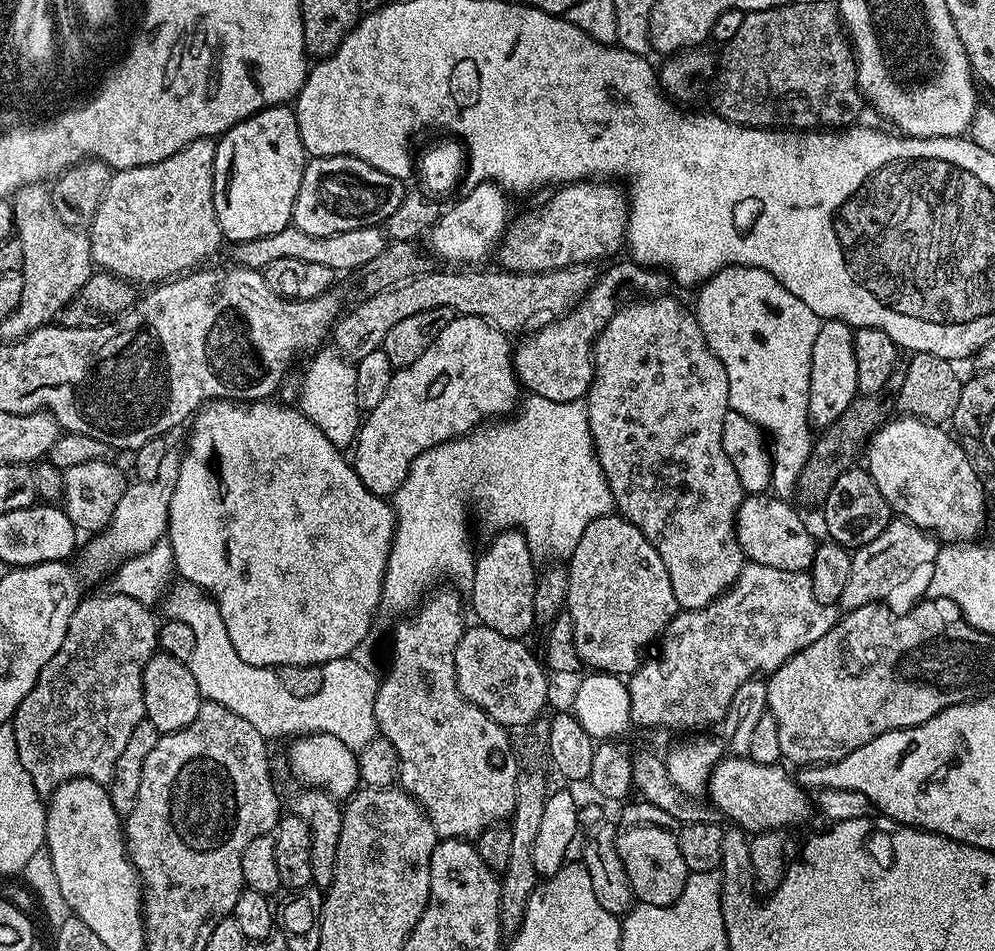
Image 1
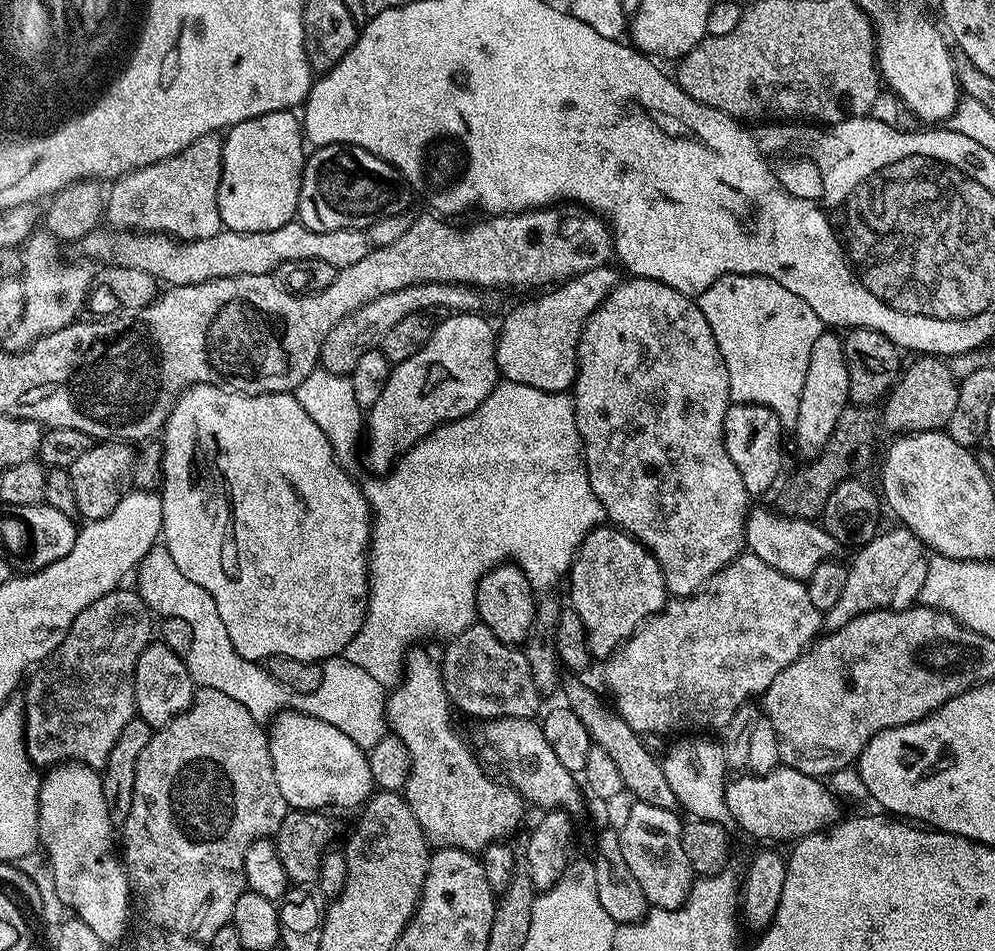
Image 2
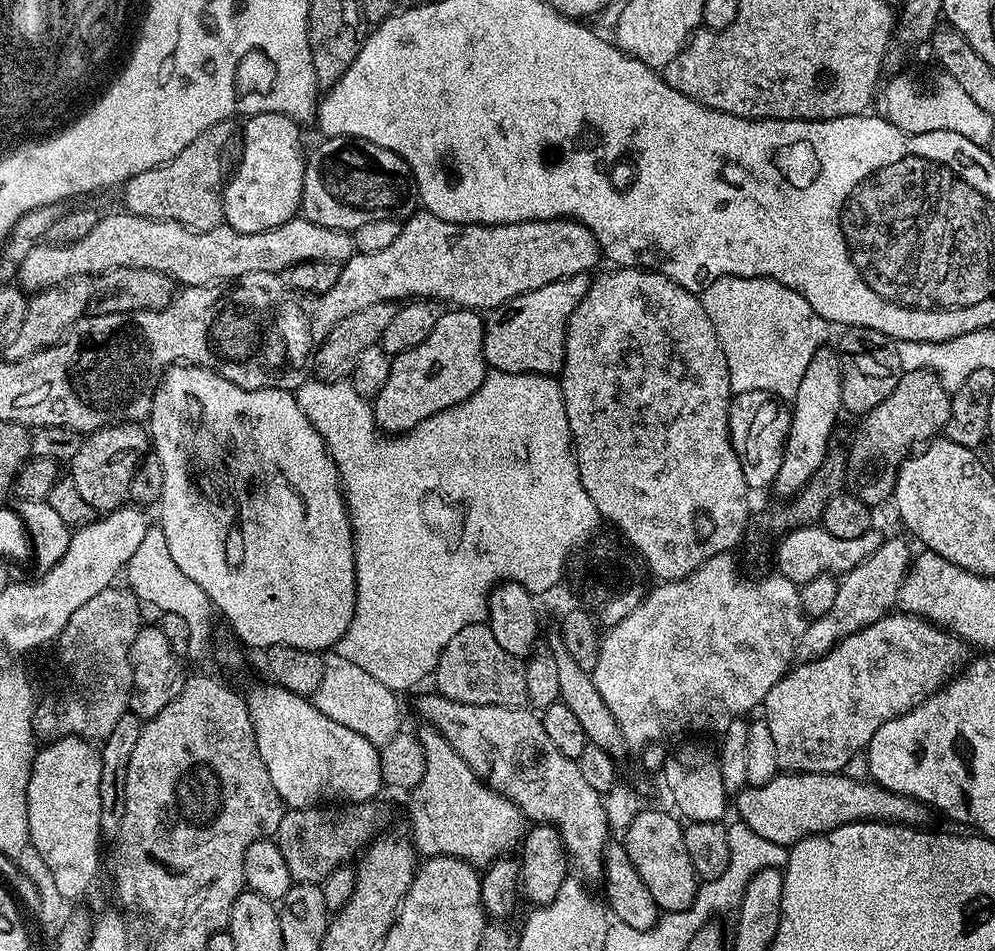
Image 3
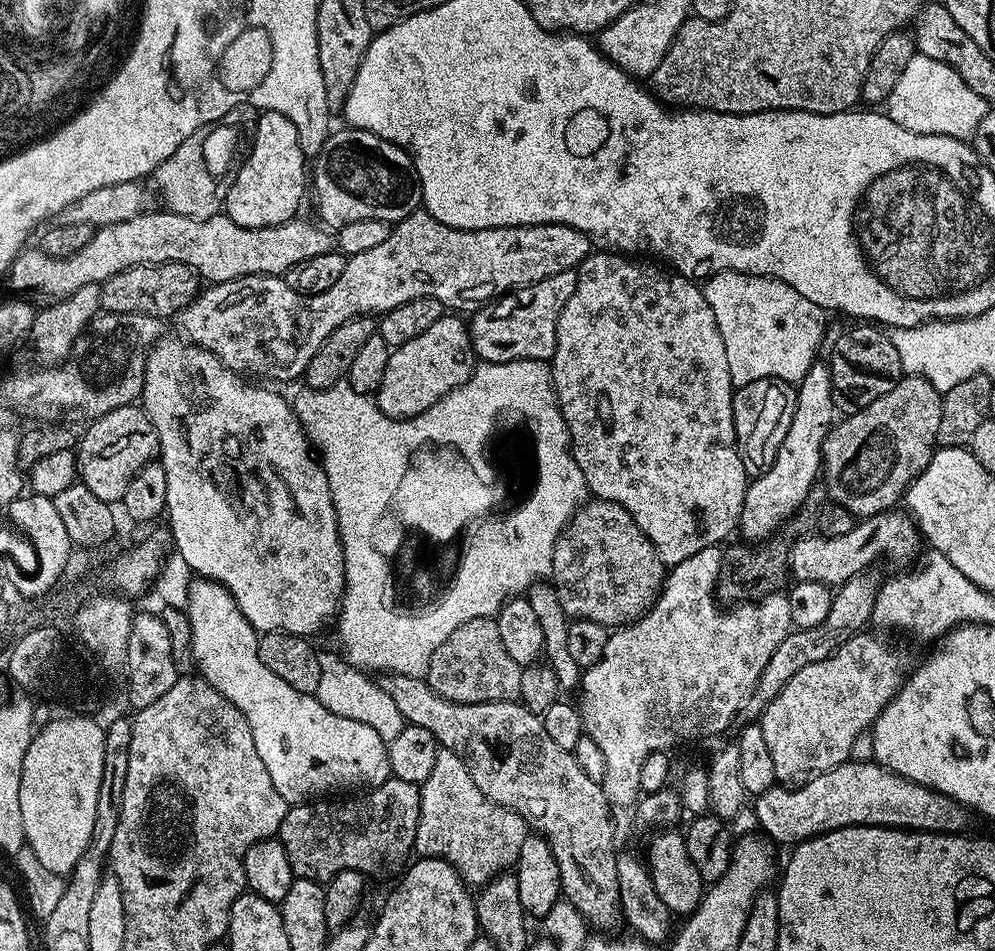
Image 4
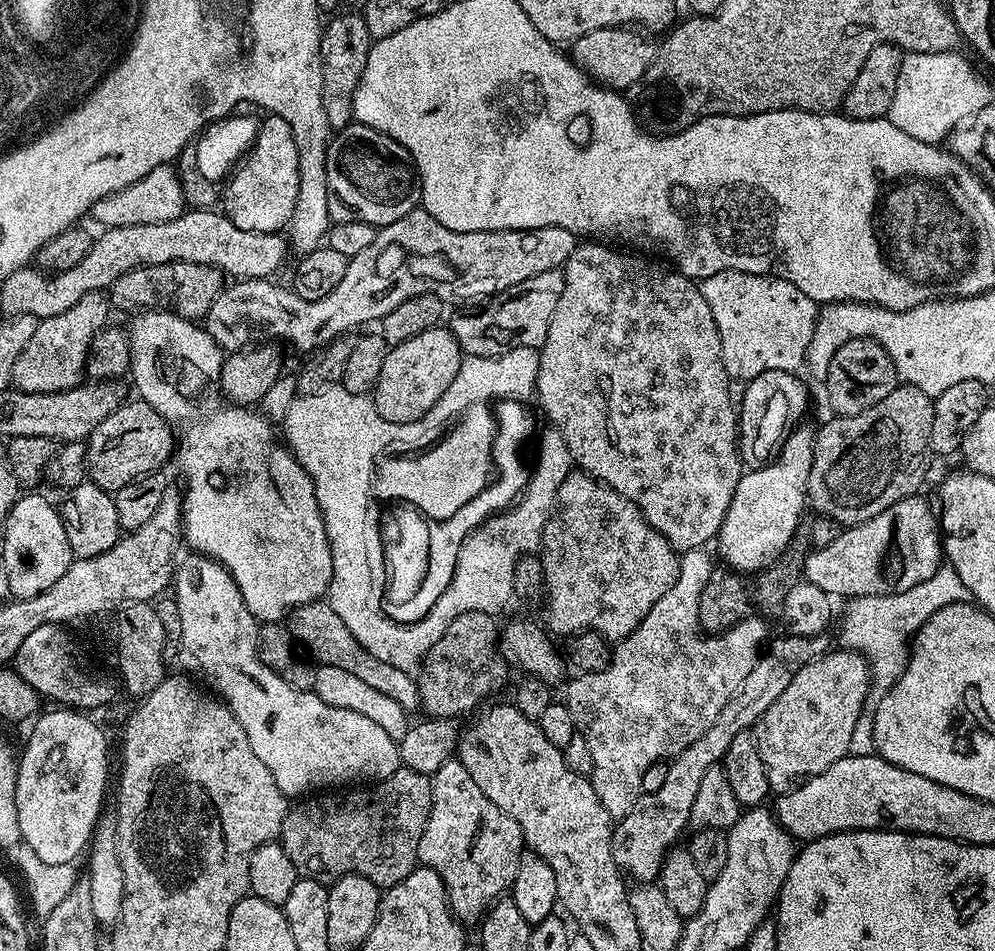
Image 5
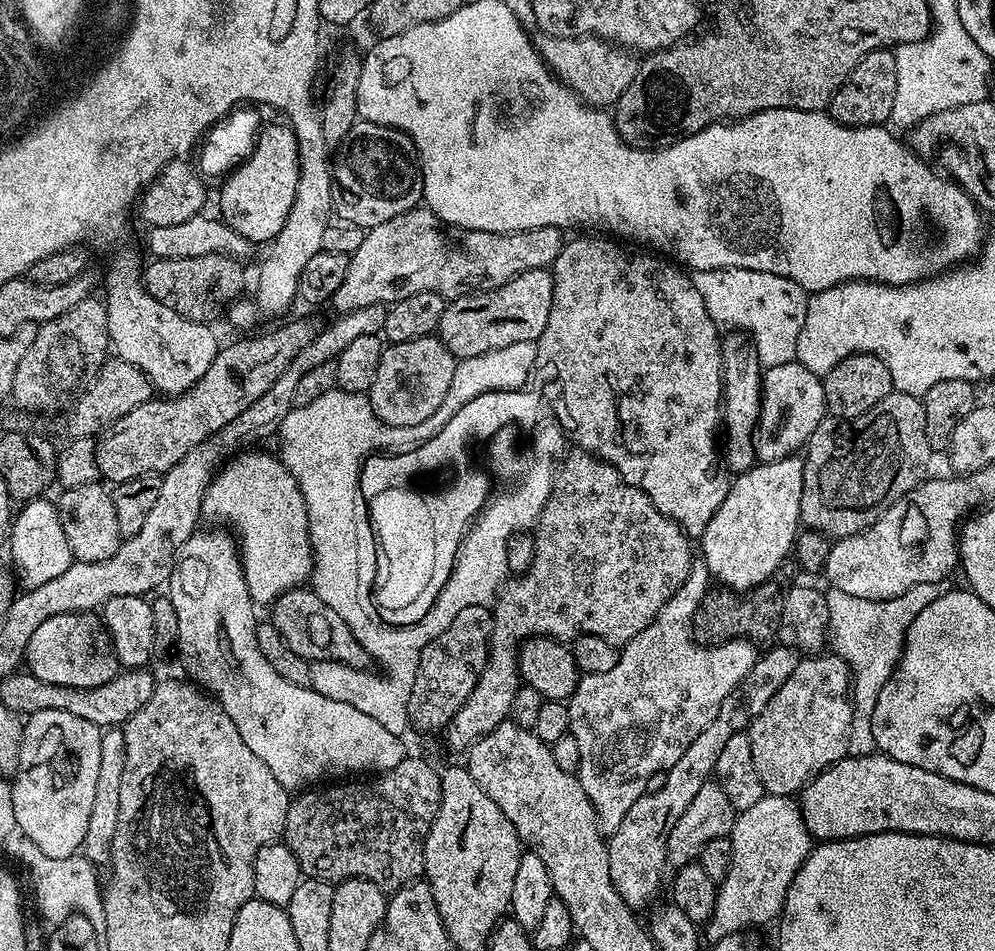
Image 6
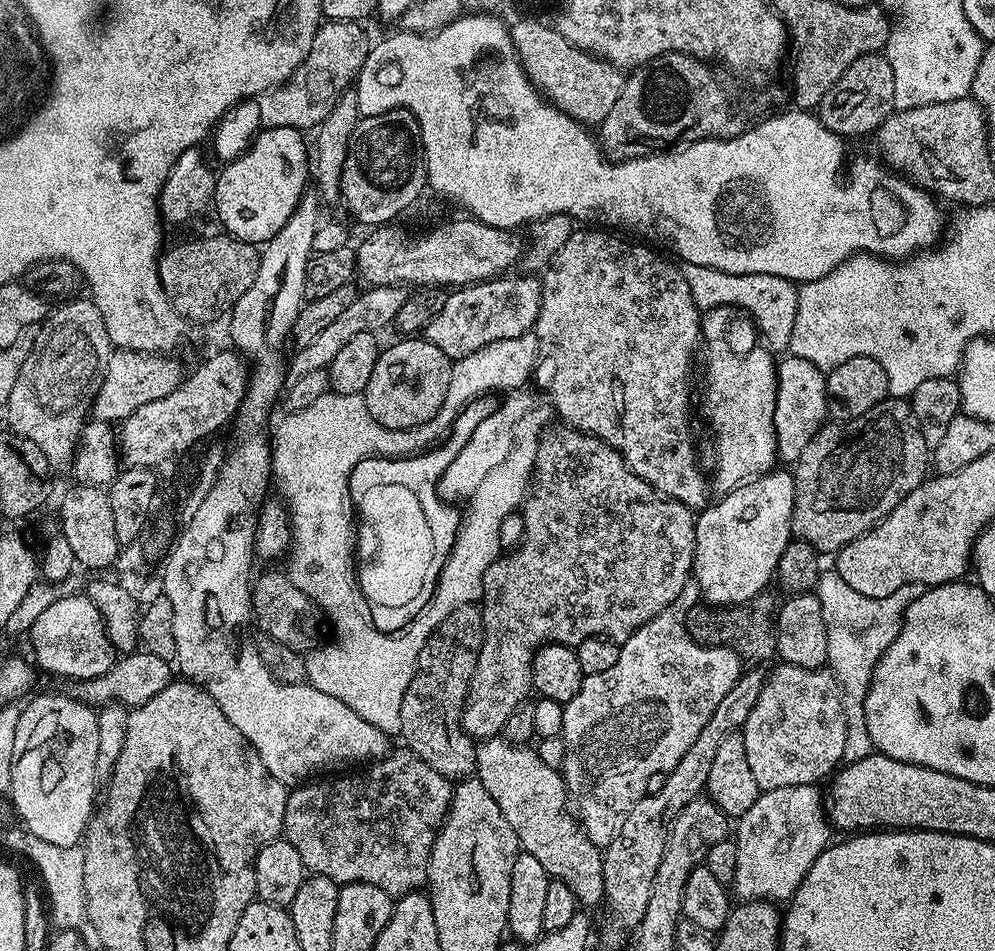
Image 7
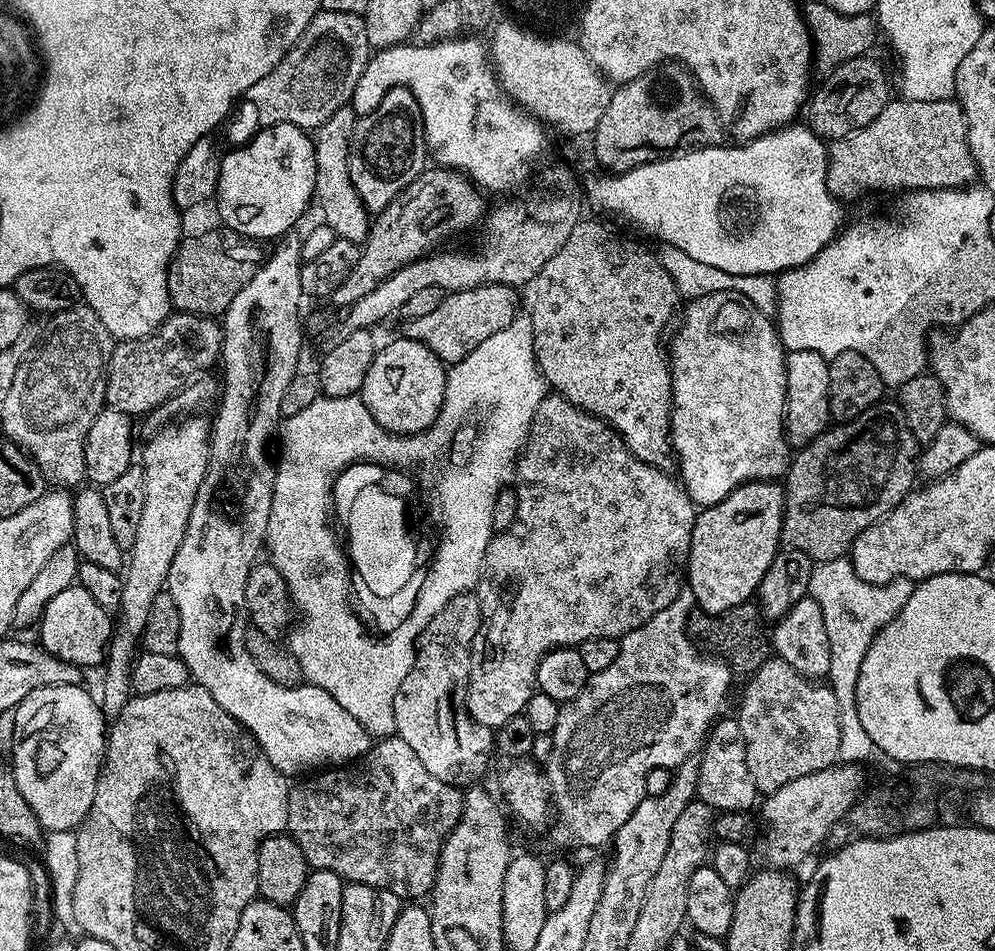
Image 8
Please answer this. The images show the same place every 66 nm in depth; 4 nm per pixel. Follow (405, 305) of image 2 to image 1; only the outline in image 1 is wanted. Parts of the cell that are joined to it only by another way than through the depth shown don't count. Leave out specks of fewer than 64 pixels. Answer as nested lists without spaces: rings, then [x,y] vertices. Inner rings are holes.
[[[579,264],[549,272],[480,272],[484,270],[448,270],[452,272],[424,272],[387,288],[365,295],[357,308],[352,308],[337,319],[330,340],[337,352],[349,362],[366,358],[366,354],[383,345],[386,334],[402,318],[422,314],[422,310],[449,308],[453,314],[477,316],[490,322],[506,334],[527,334],[553,324],[571,308],[576,307],[588,293],[597,269],[591,264]]]

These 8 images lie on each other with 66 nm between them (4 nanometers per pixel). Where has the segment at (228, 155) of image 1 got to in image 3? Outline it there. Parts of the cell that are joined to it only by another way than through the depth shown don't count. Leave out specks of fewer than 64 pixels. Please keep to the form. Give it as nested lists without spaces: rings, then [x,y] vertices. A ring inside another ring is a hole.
[[[257,112],[247,117],[244,124],[244,149],[240,152],[240,165],[236,173],[227,177],[224,185],[224,224],[242,234],[258,234],[282,222],[293,219],[301,211],[300,199],[304,185],[306,147],[300,141],[301,125],[280,112]]]

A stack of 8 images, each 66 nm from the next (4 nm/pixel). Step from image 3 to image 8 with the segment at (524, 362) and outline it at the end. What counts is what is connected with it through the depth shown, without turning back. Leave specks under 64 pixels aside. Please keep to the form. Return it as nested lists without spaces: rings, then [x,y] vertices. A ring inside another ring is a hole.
[[[483,284],[470,290],[449,292],[438,310],[423,318],[403,321],[403,339],[422,342],[430,350],[434,350],[436,357],[443,360],[445,365],[454,365],[466,358],[466,354],[470,354],[474,346],[482,346],[482,342],[486,342],[490,334],[498,334],[498,330],[510,326],[510,322],[516,320],[521,311],[520,296],[516,292],[519,291],[511,284]]]

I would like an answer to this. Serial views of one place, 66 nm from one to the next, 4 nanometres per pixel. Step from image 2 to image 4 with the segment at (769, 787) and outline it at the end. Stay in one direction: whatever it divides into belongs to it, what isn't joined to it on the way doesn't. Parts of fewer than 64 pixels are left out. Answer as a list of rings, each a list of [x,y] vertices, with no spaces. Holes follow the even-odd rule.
[[[849,759],[848,763],[840,764],[825,772],[805,779],[801,788],[788,788],[792,786],[777,786],[766,790],[754,800],[754,811],[759,831],[764,831],[769,841],[777,845],[788,844],[795,846],[804,840],[820,836],[824,832],[833,832],[839,828],[903,828],[909,832],[946,832],[960,834],[965,831],[968,824],[969,809],[964,808],[951,800],[946,794],[938,794],[921,784],[910,782],[888,768],[872,760]]]

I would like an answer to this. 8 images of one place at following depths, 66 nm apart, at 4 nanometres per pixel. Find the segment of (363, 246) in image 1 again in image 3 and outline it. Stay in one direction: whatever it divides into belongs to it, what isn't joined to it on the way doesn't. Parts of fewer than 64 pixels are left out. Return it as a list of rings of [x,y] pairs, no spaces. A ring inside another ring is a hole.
[[[127,210],[119,211],[113,216],[101,215],[94,230],[90,230],[86,238],[78,238],[78,242],[33,243],[29,247],[33,248],[18,260],[19,287],[25,293],[35,294],[45,288],[57,288],[60,284],[67,284],[78,276],[95,278],[119,268],[141,268],[158,270],[180,286],[207,288],[239,280],[246,274],[279,274],[298,262],[329,260],[343,265],[344,261],[354,254],[351,232],[318,226],[303,218],[287,220],[282,222],[282,226],[274,226],[258,234],[242,234],[227,226],[193,232],[178,222],[151,220]]]

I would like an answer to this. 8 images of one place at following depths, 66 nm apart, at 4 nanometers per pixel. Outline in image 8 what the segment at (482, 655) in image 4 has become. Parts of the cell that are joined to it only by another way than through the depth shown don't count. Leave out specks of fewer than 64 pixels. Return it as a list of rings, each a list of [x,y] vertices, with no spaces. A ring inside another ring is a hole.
[[[474,594],[456,596],[449,604],[442,606],[434,618],[422,630],[416,646],[416,661],[406,674],[406,682],[394,698],[394,722],[396,735],[407,742],[414,750],[418,762],[447,784],[472,786],[484,776],[488,768],[488,759],[494,756],[493,729],[476,724],[468,712],[468,675],[472,665],[472,643],[480,632],[480,600]]]

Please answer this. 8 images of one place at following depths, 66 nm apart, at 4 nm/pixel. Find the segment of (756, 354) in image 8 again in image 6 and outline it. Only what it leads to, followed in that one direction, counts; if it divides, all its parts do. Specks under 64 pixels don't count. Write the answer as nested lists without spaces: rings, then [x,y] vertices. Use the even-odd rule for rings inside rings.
[[[732,334],[729,340],[722,344],[724,357],[724,402],[722,405],[722,432],[728,435],[728,441],[723,441],[722,456],[727,467],[733,473],[739,474],[753,467],[757,463],[756,458],[756,425],[760,422],[760,381],[762,379],[762,365],[756,358],[755,351],[746,343],[745,337],[740,334]]]

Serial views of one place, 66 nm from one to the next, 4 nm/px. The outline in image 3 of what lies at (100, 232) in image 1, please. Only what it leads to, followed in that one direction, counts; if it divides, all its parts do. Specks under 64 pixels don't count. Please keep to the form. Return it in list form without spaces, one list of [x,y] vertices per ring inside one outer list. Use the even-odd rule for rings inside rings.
[[[224,120],[221,124],[210,126],[210,130],[202,130],[182,154],[170,158],[170,162],[158,165],[157,168],[146,170],[137,176],[131,176],[123,185],[123,207],[136,216],[145,216],[151,220],[169,220],[178,222],[182,226],[192,229],[193,232],[205,232],[214,230],[224,224],[224,185],[226,183],[226,171],[224,172],[224,147],[232,136],[232,120]]]

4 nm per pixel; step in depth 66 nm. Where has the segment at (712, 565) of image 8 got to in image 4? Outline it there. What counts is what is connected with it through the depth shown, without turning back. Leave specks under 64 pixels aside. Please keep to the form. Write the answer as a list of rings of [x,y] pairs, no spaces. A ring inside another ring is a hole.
[[[817,362],[798,381],[796,409],[790,430],[778,446],[774,462],[764,473],[755,477],[746,490],[738,532],[745,541],[759,542],[768,539],[808,497],[822,472],[820,447],[837,419],[838,409],[832,397],[832,375],[827,363]]]

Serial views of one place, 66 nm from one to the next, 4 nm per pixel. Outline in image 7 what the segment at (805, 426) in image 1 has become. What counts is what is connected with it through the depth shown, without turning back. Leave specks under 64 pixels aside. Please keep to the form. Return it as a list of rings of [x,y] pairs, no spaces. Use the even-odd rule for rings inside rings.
[[[684,264],[682,271],[686,278],[686,286],[690,286],[690,294],[694,294],[697,308],[742,308],[756,321],[763,343],[773,353],[780,354],[787,349],[790,334],[794,330],[794,314],[798,312],[798,288],[793,281],[778,278],[774,274],[726,274],[710,266],[693,264]]]

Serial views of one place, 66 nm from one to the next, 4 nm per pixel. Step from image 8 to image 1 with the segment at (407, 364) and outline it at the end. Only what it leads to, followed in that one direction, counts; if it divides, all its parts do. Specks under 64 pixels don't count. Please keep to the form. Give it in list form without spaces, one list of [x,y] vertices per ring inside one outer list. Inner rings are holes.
[[[456,314],[450,326],[434,338],[418,362],[410,362],[410,366],[393,371],[386,395],[372,412],[363,417],[354,441],[354,467],[366,490],[376,496],[391,497],[400,489],[410,466],[423,452],[457,436],[468,435],[481,422],[507,417],[517,407],[522,385],[516,379],[516,367],[512,364],[514,344],[508,340],[511,339],[506,333],[482,318]]]

